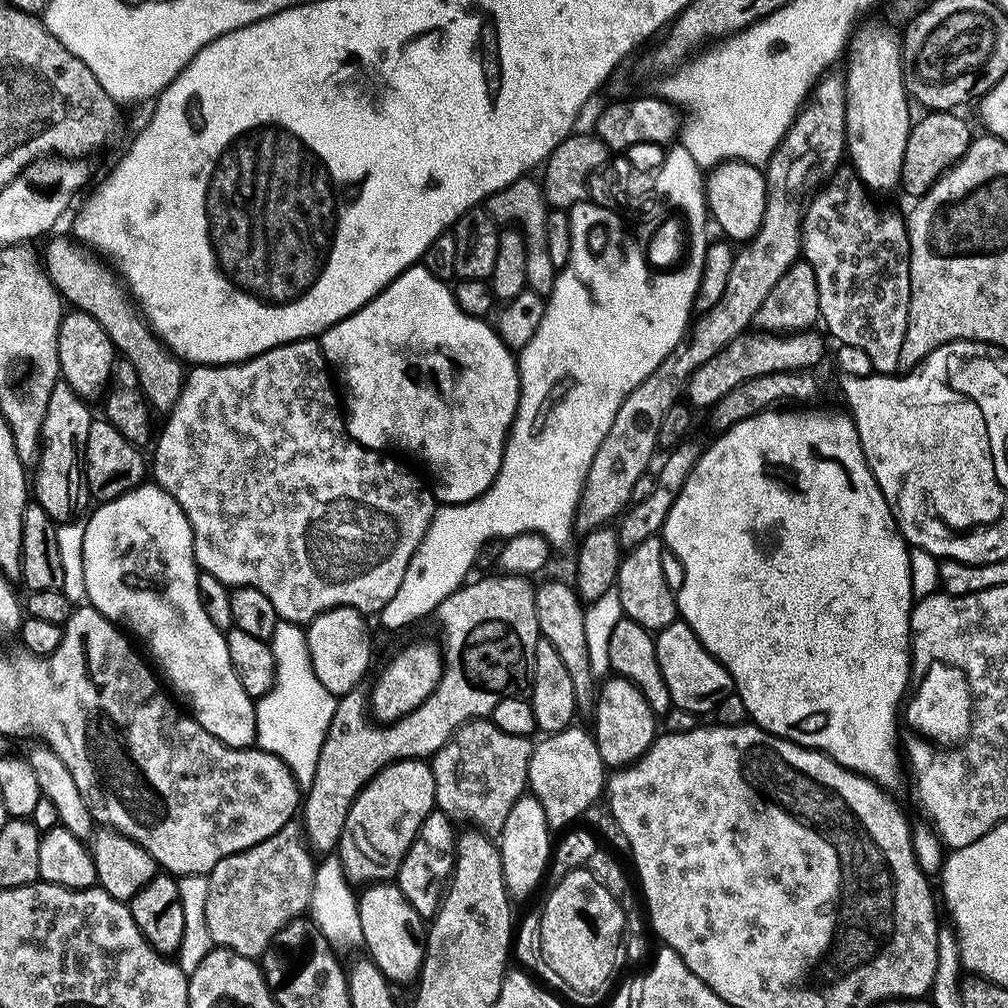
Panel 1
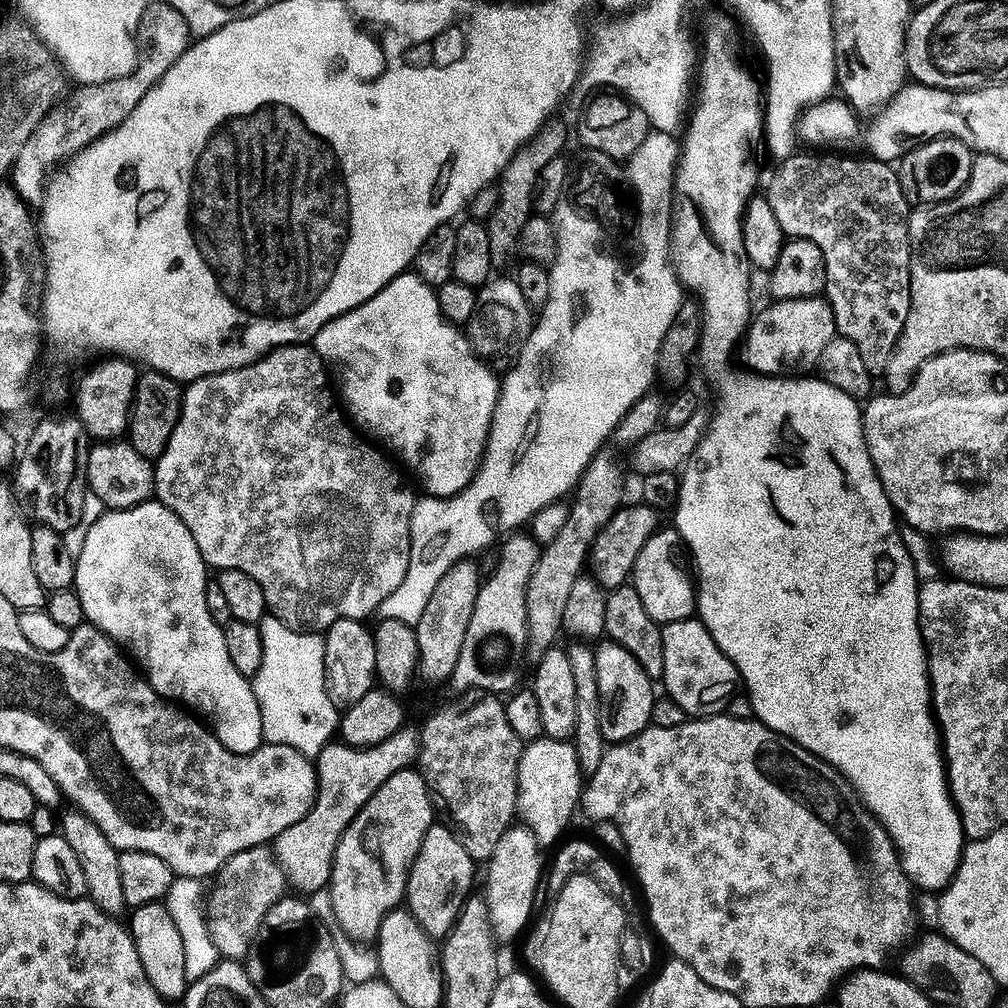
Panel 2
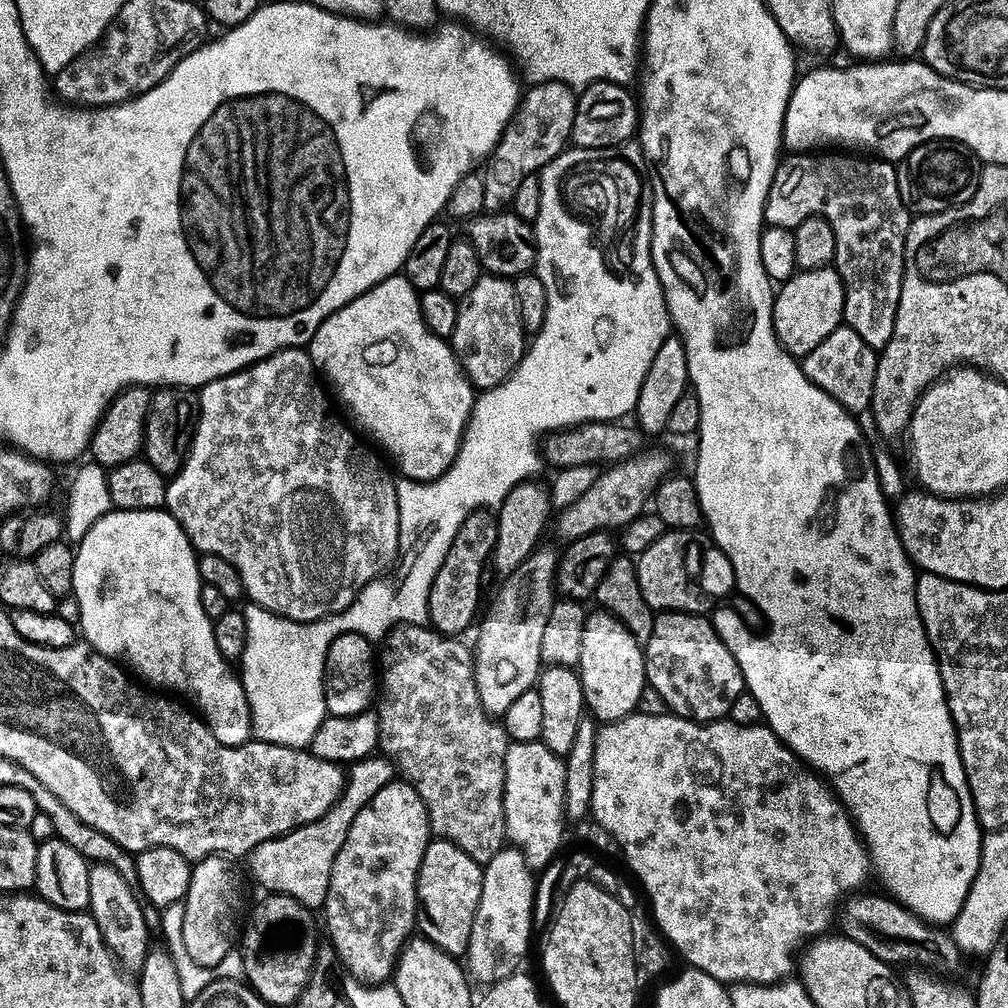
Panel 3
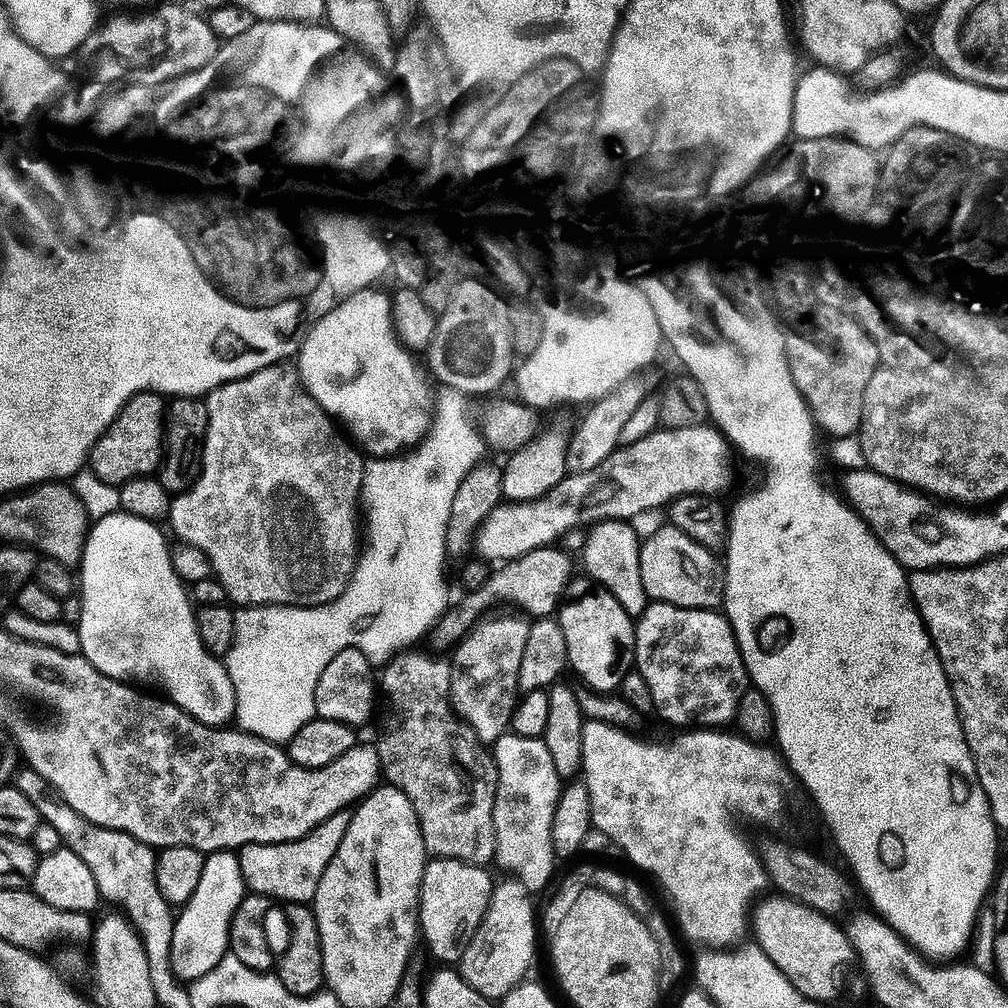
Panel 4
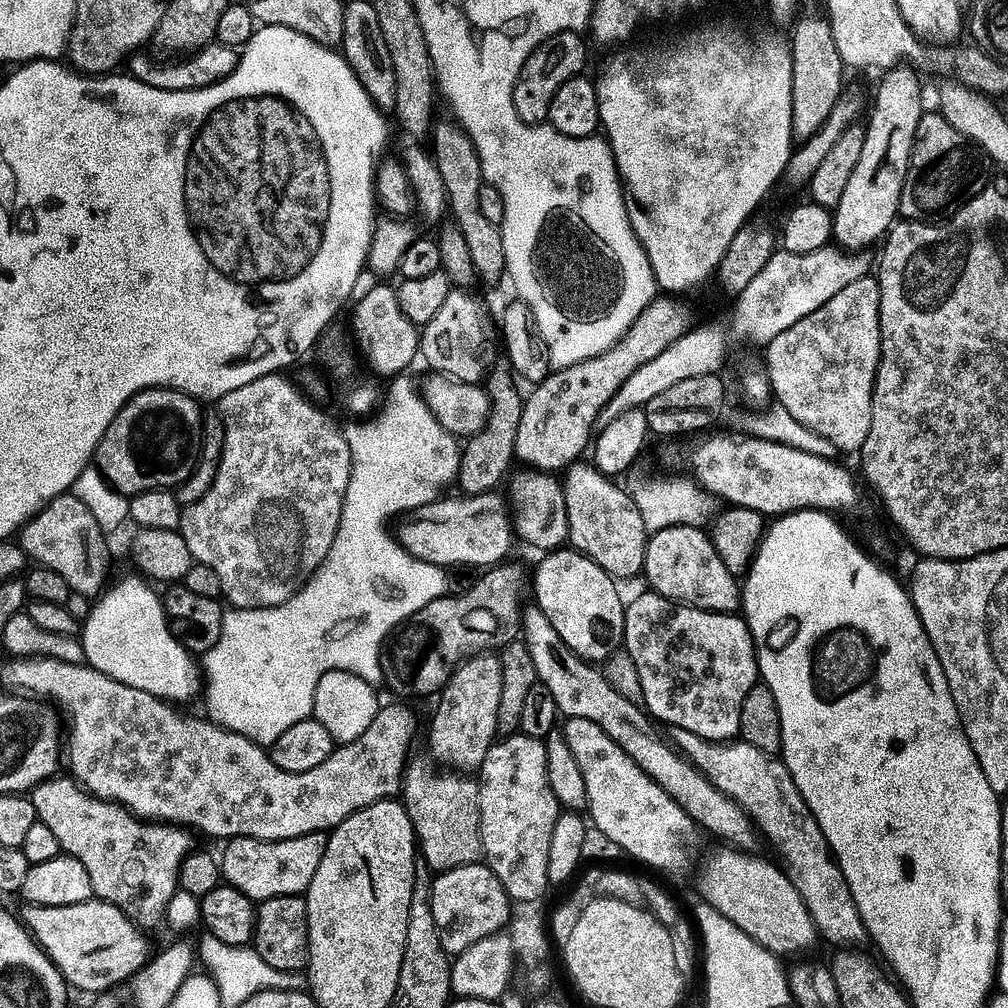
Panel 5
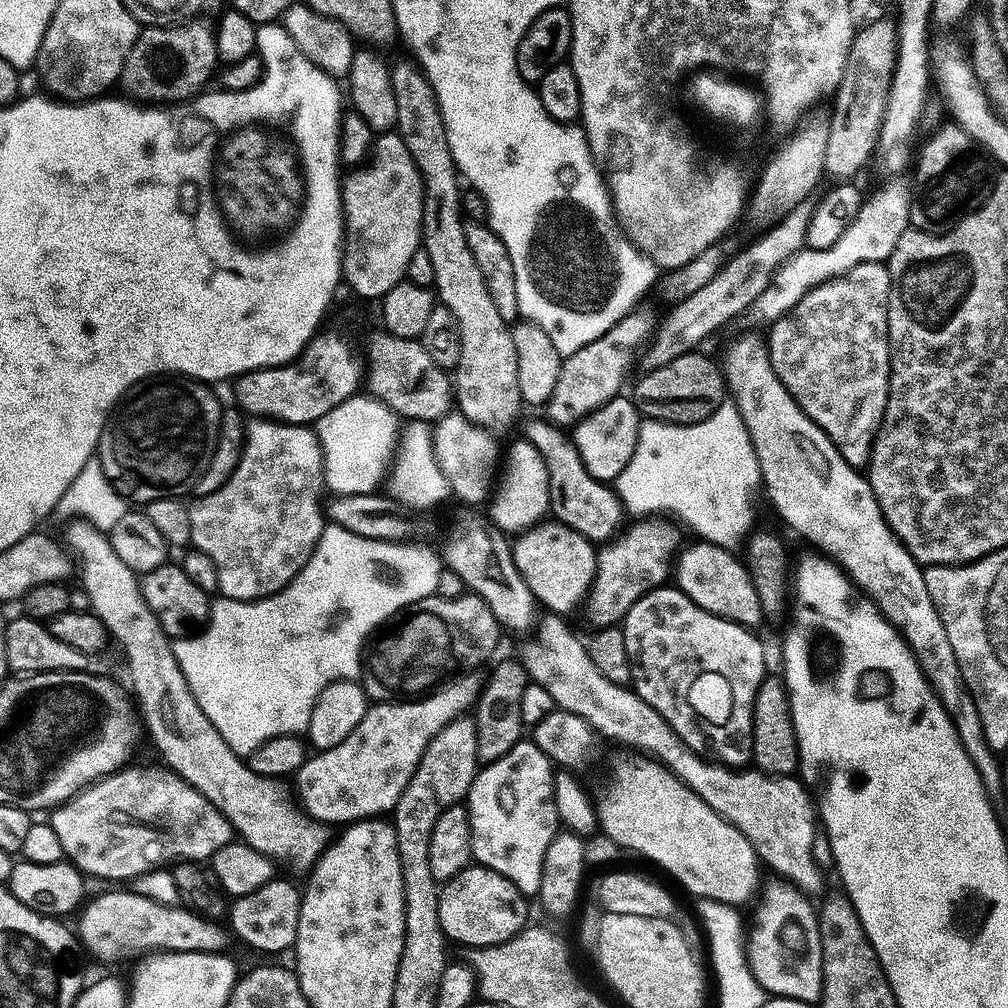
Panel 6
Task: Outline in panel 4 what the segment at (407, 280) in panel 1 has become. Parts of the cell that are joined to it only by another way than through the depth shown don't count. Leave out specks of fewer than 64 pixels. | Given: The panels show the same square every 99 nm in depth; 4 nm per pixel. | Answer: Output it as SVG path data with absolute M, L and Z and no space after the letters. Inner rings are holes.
M373 286L354 294L330 310L326 318L318 321L302 346L298 371L304 389L319 402L322 410L326 410L329 416L343 425L347 435L369 457L396 458L411 453L428 439L438 400L435 395L432 397L433 381L425 365L416 361L419 359L405 348L396 333L396 320L392 317L392 296L380 290Z

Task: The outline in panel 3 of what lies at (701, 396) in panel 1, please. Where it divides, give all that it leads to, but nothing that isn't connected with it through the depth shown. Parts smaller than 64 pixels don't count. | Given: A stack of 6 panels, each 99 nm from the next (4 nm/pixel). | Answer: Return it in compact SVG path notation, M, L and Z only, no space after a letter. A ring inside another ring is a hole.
M835 267L809 272L797 271L796 275L779 285L776 292L772 317L778 342L794 357L809 356L845 323L845 306L846 292L843 280Z

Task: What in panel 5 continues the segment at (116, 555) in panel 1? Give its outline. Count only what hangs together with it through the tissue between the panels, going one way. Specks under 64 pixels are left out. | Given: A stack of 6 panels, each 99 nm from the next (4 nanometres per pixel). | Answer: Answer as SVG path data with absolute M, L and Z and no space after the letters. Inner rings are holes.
M133 574L125 580L113 583L95 601L87 623L82 628L82 639L86 650L86 661L94 670L122 682L126 686L134 686L134 690L142 690L146 694L154 694L165 702L173 702L182 706L202 692L202 672L194 661L193 653L184 646L183 639L177 636L164 608L161 593L156 593L151 583L140 574Z

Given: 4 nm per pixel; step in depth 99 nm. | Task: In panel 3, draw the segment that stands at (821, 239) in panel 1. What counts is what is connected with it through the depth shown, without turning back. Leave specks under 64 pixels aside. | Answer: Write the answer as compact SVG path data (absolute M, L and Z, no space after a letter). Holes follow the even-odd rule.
M796 154L781 163L767 198L765 223L769 227L795 231L810 217L820 216L830 222L837 243L834 267L843 280L846 292L845 325L854 329L868 346L881 352L894 334L904 281L906 238L914 218L902 202L897 167L893 163L878 158L870 158L872 160L866 162L832 155L836 154Z

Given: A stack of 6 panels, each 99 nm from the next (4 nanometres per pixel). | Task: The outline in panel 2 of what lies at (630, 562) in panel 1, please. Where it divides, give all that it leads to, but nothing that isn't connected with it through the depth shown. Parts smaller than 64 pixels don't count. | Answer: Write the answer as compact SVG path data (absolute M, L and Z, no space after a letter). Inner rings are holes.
M675 530L656 532L654 538L650 538L650 542L646 542L646 550L642 550L642 554L638 554L636 568L632 571L631 583L638 592L638 598L642 598L642 606L646 608L646 614L650 614L650 618L654 618L654 622L661 626L693 619L698 612L698 592L694 587L693 577L691 580L676 565L676 547L679 549L681 544L680 533Z

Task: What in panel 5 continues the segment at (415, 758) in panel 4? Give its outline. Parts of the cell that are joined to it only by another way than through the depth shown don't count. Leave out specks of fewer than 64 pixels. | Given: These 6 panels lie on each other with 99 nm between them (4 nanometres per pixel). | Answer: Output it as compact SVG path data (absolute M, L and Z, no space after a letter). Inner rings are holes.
M413 759L405 768L402 789L402 803L414 822L423 863L436 874L481 863L484 847L479 779L455 770L438 770L435 763L425 760Z

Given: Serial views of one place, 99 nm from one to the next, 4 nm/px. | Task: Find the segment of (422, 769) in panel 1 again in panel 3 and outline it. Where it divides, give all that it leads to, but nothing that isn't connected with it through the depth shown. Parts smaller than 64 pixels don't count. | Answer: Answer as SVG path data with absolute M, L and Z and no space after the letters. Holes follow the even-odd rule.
M407 782L386 786L386 790L382 790L382 794L378 794L378 798L374 798L374 802L370 802L354 821L350 838L346 838L346 846L342 846L338 862L334 862L330 894L322 909L322 915L328 919L328 936L336 947L336 956L353 976L353 981L371 986L387 985L393 979L400 953L418 928L418 874L422 870L422 858L426 858L426 850L433 839L426 802L422 802L418 790Z

